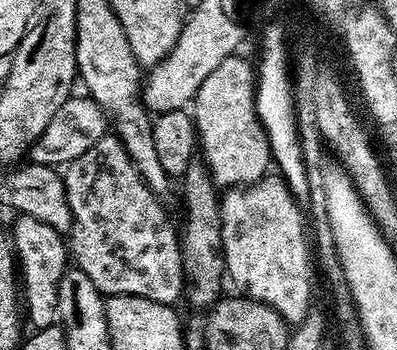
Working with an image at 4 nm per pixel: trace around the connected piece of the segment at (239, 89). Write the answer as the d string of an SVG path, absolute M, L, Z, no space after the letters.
M237 54L226 58L219 66L206 77L206 82L198 86L198 94L194 101L194 119L198 133L198 142L202 147L203 163L208 165L208 173L212 175L213 184L227 190L237 186L253 184L269 175L274 161L268 135L264 123L256 112L256 77L257 69L248 60L243 60L243 55Z

